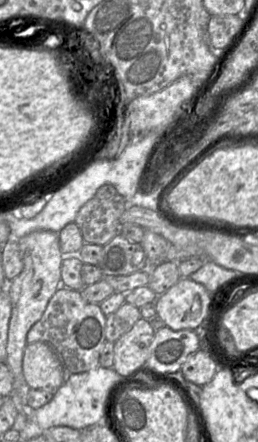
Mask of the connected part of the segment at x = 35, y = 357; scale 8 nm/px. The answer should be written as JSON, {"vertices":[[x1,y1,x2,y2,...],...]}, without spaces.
{"vertices":[[45,342,26,345,22,372,29,389,56,391,67,379,67,373,58,356]]}

